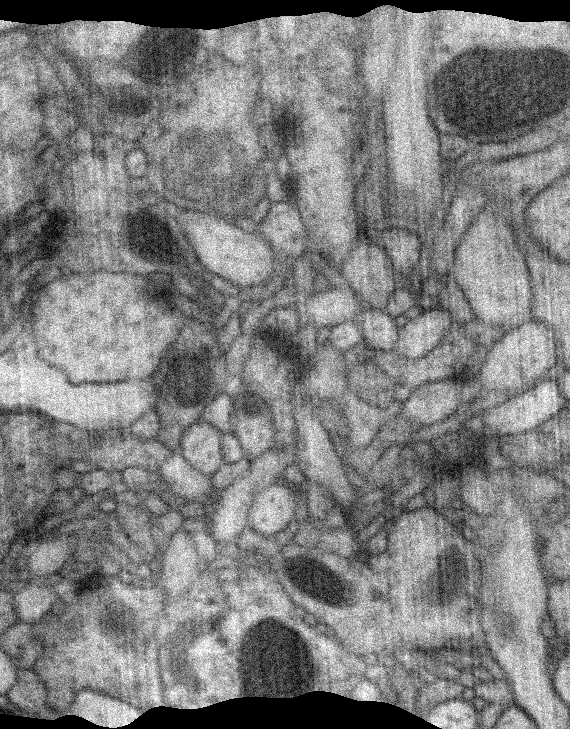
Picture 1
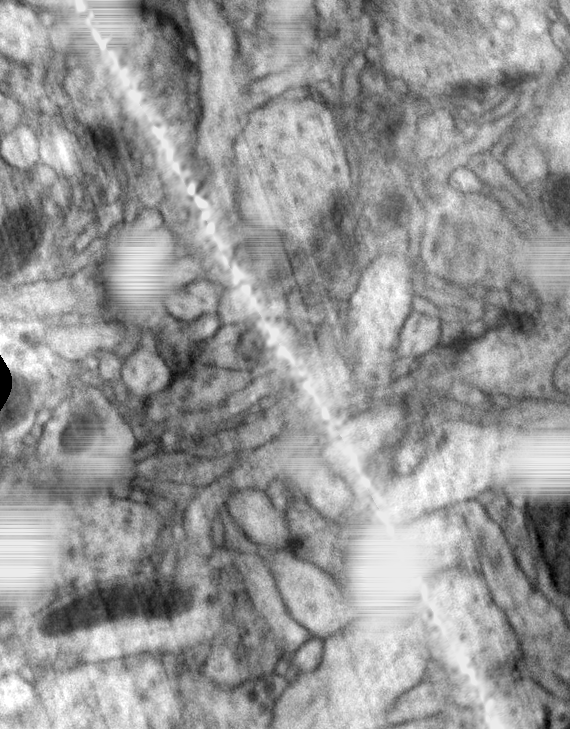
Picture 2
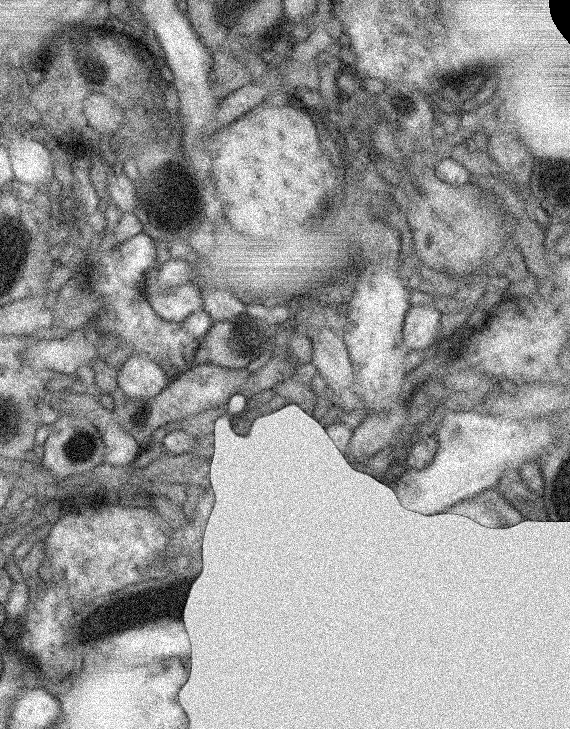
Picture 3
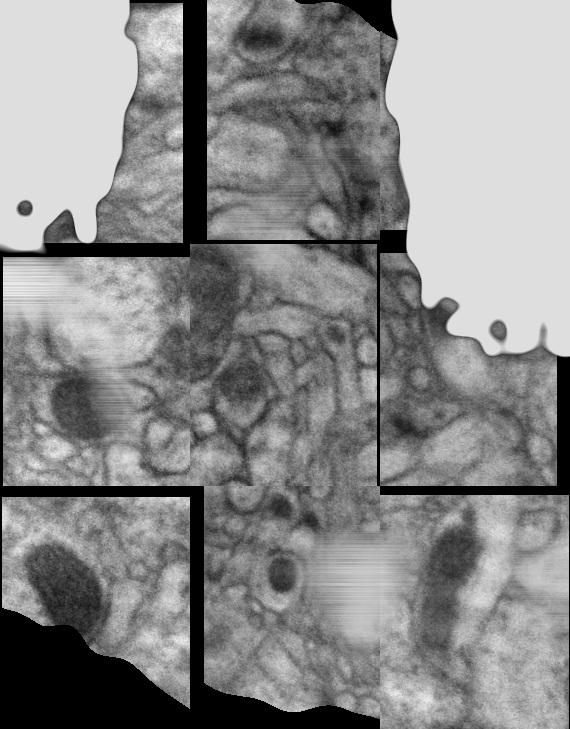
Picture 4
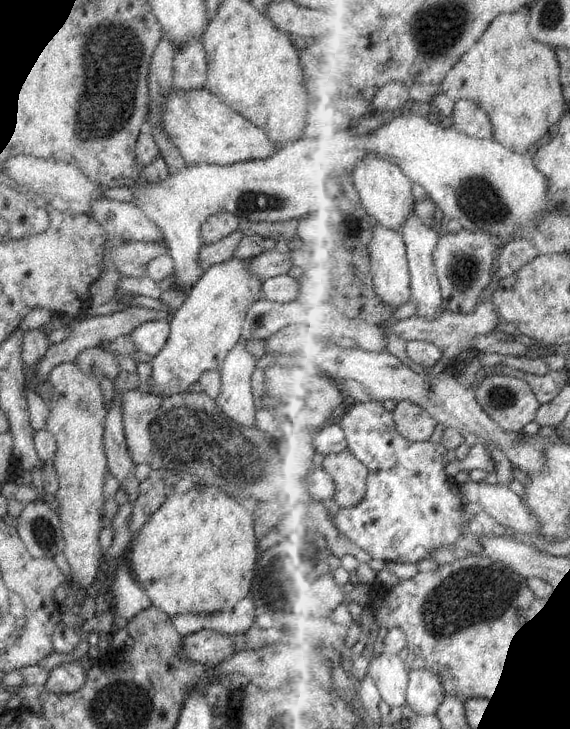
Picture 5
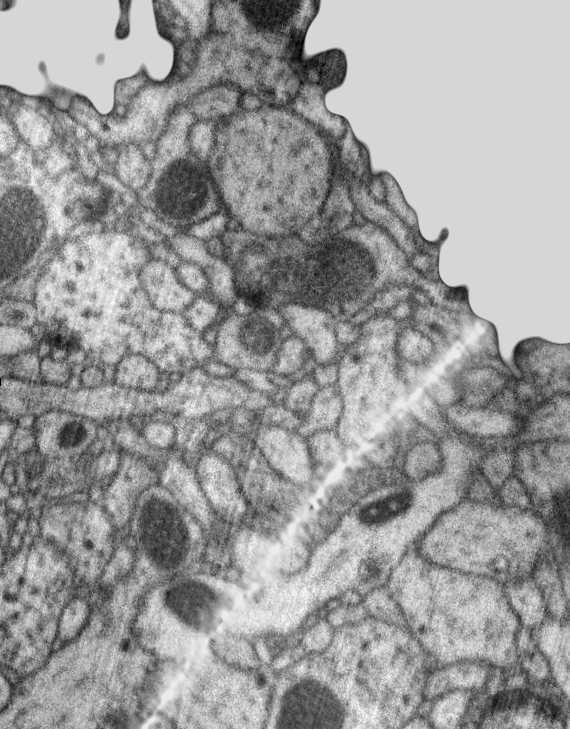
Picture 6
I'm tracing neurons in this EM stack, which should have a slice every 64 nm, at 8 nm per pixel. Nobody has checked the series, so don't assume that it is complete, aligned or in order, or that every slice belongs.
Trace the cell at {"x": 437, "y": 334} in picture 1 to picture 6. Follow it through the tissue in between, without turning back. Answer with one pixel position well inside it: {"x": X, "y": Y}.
{"x": 287, "y": 454}

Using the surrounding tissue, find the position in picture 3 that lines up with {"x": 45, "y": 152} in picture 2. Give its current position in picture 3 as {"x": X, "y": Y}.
{"x": 19, "y": 169}

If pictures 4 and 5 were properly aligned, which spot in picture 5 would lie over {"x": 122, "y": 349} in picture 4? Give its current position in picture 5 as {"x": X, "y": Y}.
{"x": 235, "y": 536}

